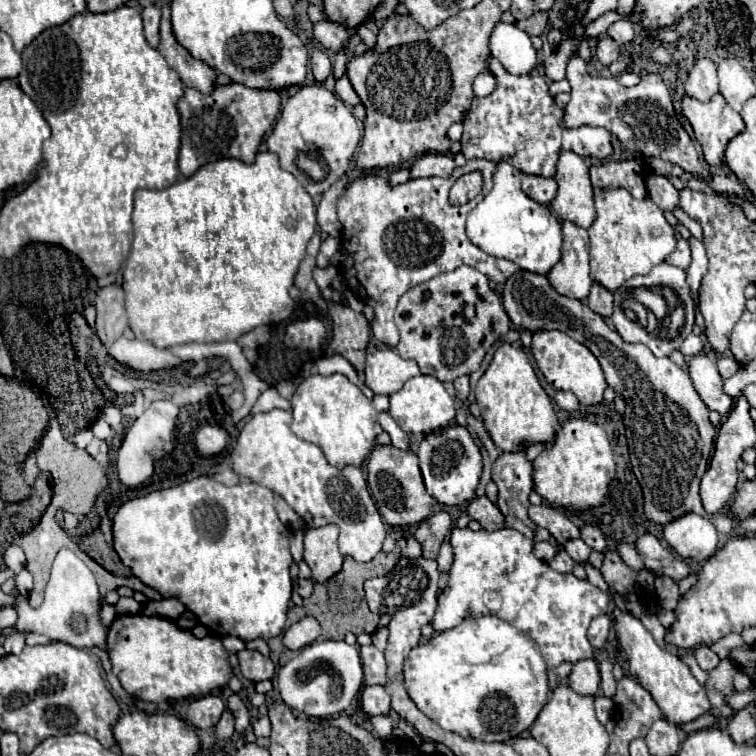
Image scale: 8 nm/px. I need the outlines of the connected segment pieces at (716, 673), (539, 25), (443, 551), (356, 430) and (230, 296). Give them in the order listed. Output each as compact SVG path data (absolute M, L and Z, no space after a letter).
M726 658L726 660L720 660L720 664L708 672L708 680L704 687L712 704L709 713L718 718L718 720L727 719L734 713L726 703L725 698L727 695L735 692L732 678L734 678L736 670L738 668L734 666L734 662L730 662Z
M538 12L538 14L532 14L530 18L526 20L520 20L516 22L516 26L524 32L528 32L530 36L540 36L544 30L546 30L546 24L548 24L548 14L546 12Z
M444 542L442 548L440 548L440 554L438 554L438 558L436 558L436 562L438 562L438 570L440 570L440 572L450 572L452 560L454 560L452 546L450 546L448 542Z
M344 374L306 378L292 396L292 410L294 420L290 430L298 438L316 444L324 452L326 460L336 468L344 468L348 464L360 466L374 448L376 436L382 432L376 408Z
M258 152L254 164L244 164L236 158L222 158L212 164L202 166L198 172L194 172L190 178L184 178L170 188L164 190L136 190L132 198L132 246L122 262L120 270L123 274L122 288L126 294L126 310L130 328L140 340L154 340L160 348L170 348L178 344L210 344L210 342L226 342L236 340L244 332L262 326L262 324L278 324L282 320L288 320L294 312L294 300L288 296L288 288L294 284L294 276L298 272L298 266L306 254L306 244L310 242L312 234L316 232L316 210L312 196L304 190L304 186L286 170L280 168L278 156L274 152Z

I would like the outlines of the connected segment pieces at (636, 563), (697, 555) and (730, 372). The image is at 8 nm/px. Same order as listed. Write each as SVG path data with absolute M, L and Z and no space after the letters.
M616 544L616 550L618 550L618 554L622 556L622 560L628 564L628 566L632 566L632 568L636 568L636 570L642 570L644 566L642 566L642 558L640 558L640 554L634 550L634 546L630 546L630 544Z
M688 512L664 526L664 540L682 556L692 560L704 560L710 558L716 552L718 536L714 524L698 516L694 512Z
M722 356L718 360L718 370L720 370L720 376L726 380L726 378L730 378L730 376L734 376L736 372L738 372L738 368L740 368L740 364L734 360L734 358L728 358L728 356Z

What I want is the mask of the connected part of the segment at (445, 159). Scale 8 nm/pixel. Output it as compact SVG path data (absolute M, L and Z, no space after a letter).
M428 152L416 158L416 162L410 168L412 178L430 178L440 176L446 178L456 168L452 154L440 154L440 152Z

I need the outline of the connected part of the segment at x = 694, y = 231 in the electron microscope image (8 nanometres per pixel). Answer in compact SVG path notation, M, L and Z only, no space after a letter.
M676 208L676 210L674 210L674 216L680 220L680 224L684 224L684 226L690 230L690 234L692 234L696 240L702 242L702 226L700 226L696 220L692 220L690 216L686 216L686 212L682 212L682 208Z

